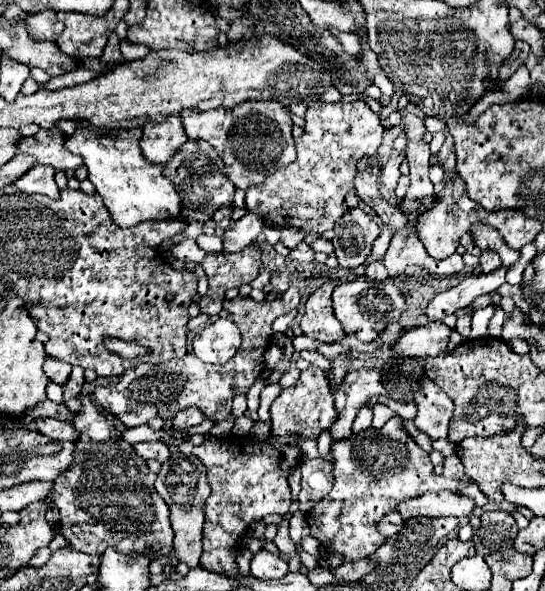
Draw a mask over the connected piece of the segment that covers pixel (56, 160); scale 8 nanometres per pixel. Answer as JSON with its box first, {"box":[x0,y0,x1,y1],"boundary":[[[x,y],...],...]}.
{"box":[17,129,83,169],"boundary":[[[39,129],[33,137],[21,137],[17,151],[35,159],[35,163],[51,165],[53,169],[77,169],[83,165],[83,159],[69,153],[65,147],[65,135],[59,129]]]}

